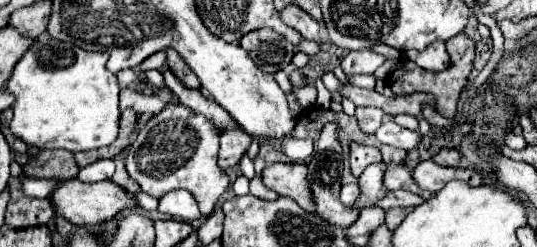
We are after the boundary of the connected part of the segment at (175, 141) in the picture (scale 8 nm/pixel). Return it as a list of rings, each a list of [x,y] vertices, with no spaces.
[[[166,105],[158,115],[154,115],[138,131],[138,137],[132,143],[130,153],[126,157],[126,171],[130,173],[130,177],[134,181],[140,183],[142,191],[152,195],[152,197],[164,195],[166,191],[172,191],[172,189],[188,189],[196,197],[200,213],[204,217],[208,217],[214,211],[218,197],[230,185],[230,177],[226,175],[226,171],[216,167],[216,159],[218,159],[218,135],[220,135],[220,129],[216,129],[206,117],[192,113],[184,105]]]

